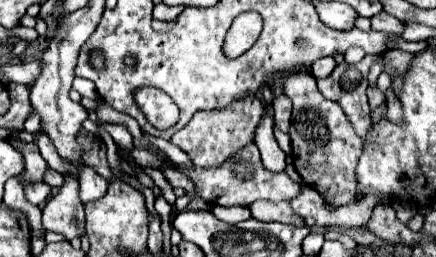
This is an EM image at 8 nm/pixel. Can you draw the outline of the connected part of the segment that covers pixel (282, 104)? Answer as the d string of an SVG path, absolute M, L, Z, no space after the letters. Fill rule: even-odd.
M279 94L273 100L273 108L275 108L275 124L279 126L279 130L287 132L289 124L291 124L291 100L287 100L287 96Z

